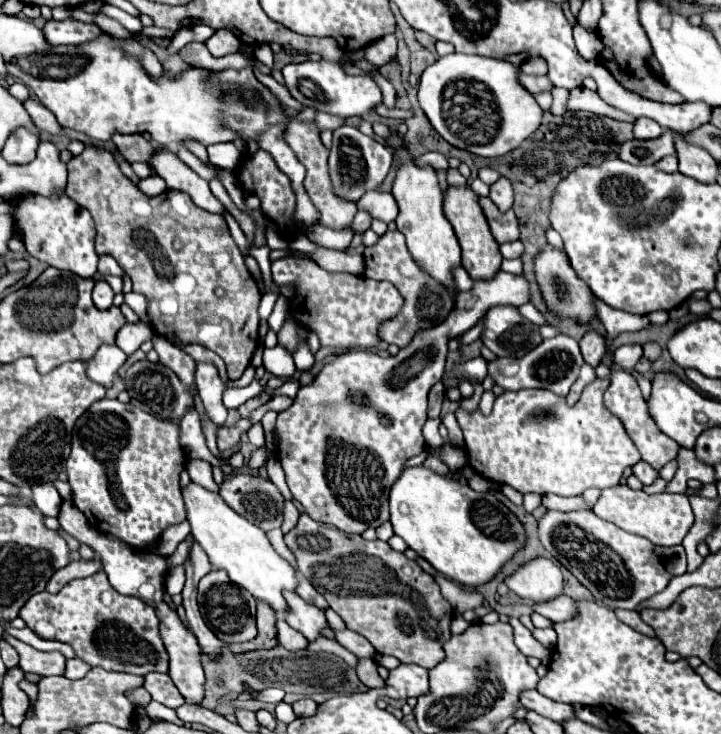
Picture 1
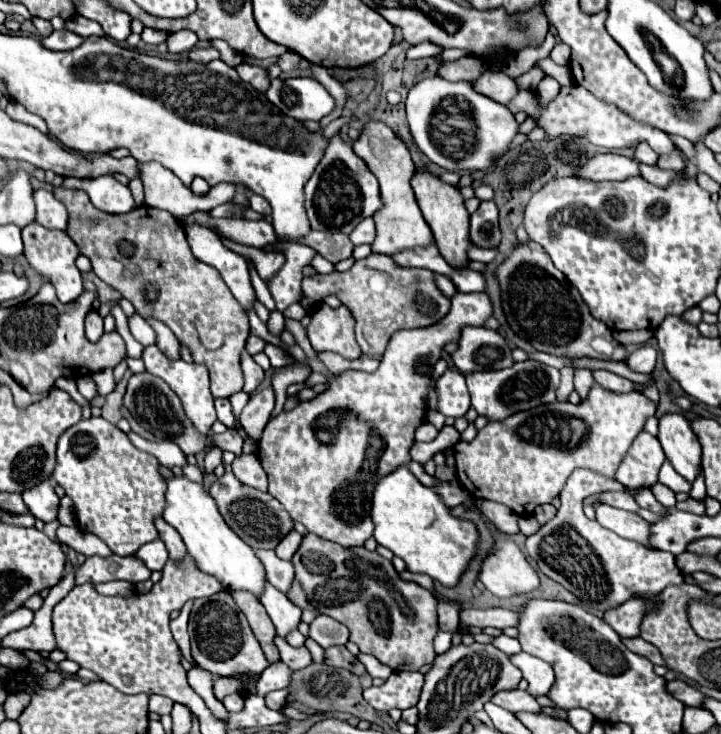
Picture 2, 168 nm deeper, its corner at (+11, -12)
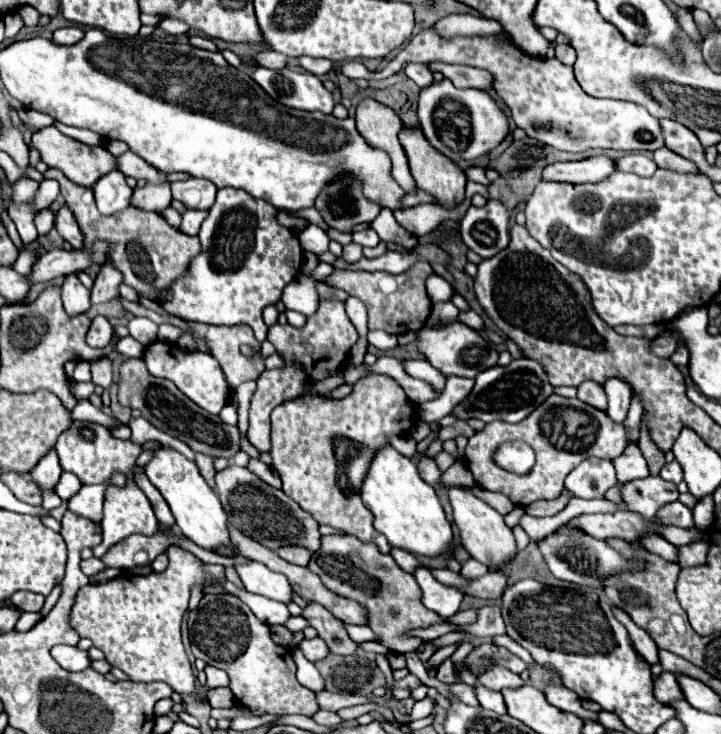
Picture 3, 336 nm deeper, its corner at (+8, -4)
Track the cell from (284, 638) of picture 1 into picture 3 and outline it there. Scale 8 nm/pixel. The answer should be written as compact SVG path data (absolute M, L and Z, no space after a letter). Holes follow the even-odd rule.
M316 636L316 638L312 638L312 640L302 640L300 650L304 652L304 656L306 656L310 662L324 660L324 658L330 654L330 650L328 650L326 642L324 642L322 638L318 638L318 636Z

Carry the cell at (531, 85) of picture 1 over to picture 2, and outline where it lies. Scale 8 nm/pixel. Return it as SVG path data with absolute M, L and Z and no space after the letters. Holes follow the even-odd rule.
M485 70L481 78L475 82L477 92L489 96L491 100L497 100L499 104L509 104L513 96L517 96L517 84L513 78L509 78L505 72L495 72L495 70Z

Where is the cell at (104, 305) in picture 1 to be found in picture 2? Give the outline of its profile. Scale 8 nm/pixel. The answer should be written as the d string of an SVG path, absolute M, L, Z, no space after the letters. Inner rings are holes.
M91 310L85 318L85 332L87 332L87 338L91 342L97 342L99 336L103 334L103 318L99 316L97 310Z

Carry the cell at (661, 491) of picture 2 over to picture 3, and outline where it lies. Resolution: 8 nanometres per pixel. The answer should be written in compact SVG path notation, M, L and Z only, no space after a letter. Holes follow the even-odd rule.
M648 476L642 480L630 480L620 486L622 502L628 512L640 514L644 520L654 520L656 512L678 500L676 484L660 480L660 476Z

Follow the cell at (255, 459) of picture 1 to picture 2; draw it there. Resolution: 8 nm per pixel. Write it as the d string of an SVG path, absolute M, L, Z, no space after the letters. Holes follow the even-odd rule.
M241 454L235 458L235 462L231 464L233 474L239 482L253 486L261 492L267 492L267 476L261 468L261 462L255 454Z

